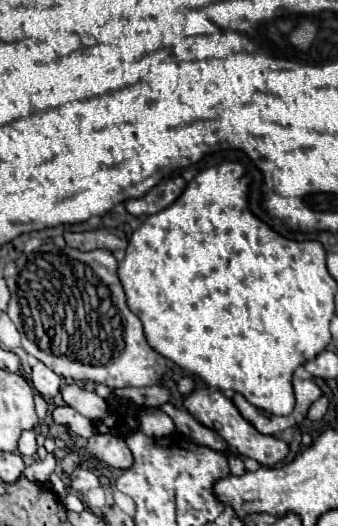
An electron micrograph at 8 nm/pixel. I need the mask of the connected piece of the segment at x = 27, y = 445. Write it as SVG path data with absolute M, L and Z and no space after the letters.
M25 431L19 437L19 453L25 457L35 455L37 451L37 443L35 443L35 431Z

